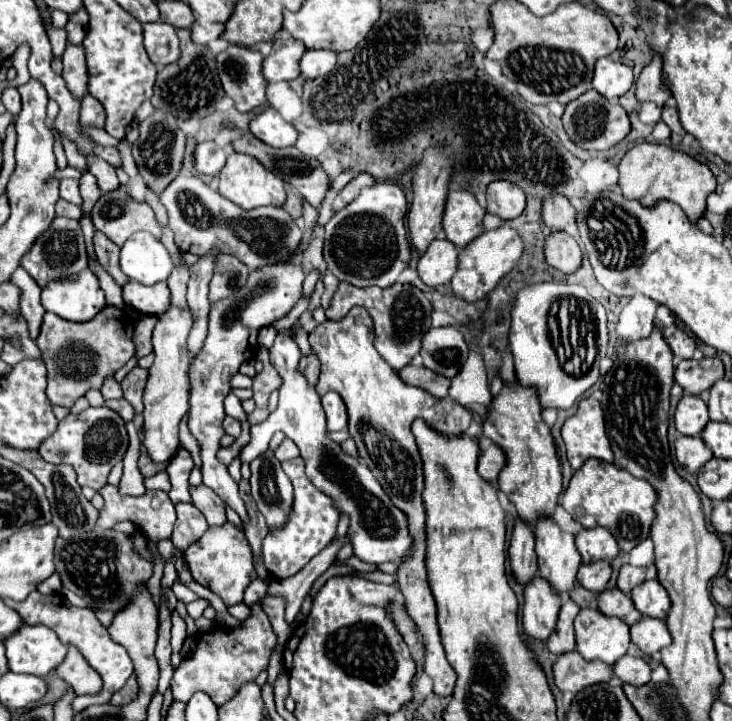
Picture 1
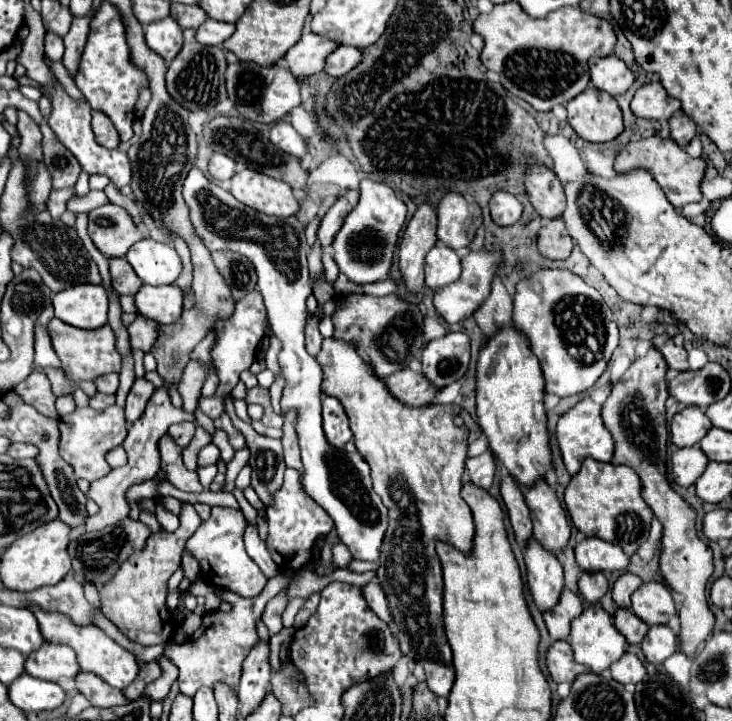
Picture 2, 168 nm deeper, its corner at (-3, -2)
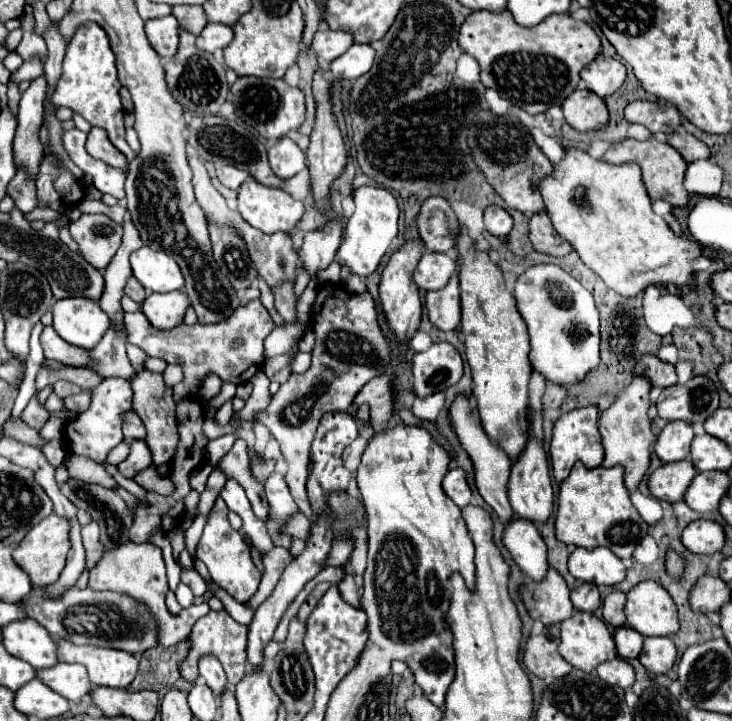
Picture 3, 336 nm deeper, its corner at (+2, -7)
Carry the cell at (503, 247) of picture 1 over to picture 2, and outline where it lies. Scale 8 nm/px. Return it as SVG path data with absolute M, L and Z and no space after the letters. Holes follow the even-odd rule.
M472 251L462 259L462 275L456 283L442 287L434 293L434 307L440 313L440 317L448 323L460 323L462 319L470 317L490 295L490 283L500 265L500 253L498 251Z

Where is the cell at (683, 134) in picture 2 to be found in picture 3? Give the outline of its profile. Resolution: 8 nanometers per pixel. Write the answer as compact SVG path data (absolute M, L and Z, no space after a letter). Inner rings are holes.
M673 132L667 136L667 142L685 158L685 162L709 158L709 148L689 132Z

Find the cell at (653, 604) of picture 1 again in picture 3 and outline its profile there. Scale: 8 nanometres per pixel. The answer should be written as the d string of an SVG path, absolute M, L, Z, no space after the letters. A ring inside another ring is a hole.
M639 582L627 592L627 624L643 636L673 636L679 630L677 608L661 584Z

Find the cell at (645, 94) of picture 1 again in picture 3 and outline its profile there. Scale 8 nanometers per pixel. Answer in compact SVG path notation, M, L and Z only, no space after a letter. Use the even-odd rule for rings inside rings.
M635 100L629 102L625 108L625 120L627 122L639 122L647 126L653 134L663 132L671 134L681 128L681 116L671 104L661 102L649 102L649 100Z

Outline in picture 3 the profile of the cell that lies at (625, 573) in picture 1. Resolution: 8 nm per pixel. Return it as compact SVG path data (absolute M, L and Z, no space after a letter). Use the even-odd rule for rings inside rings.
M613 590L603 602L603 618L615 628L625 626L625 596L627 594L621 590Z

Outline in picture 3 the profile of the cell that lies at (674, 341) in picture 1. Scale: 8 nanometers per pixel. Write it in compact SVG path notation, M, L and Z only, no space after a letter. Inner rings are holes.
M643 354L639 358L639 362L635 364L635 372L637 374L647 374L647 378L651 380L653 386L667 388L667 386L677 384L675 366L669 364L669 362L663 362L655 354Z

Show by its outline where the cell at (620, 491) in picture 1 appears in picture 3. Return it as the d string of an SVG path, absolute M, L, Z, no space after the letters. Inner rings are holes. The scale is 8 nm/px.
M575 464L569 478L561 482L559 512L555 520L555 532L561 542L587 550L605 546L619 558L631 558L635 546L647 536L647 530L647 522L629 500L621 466L585 468L583 464Z

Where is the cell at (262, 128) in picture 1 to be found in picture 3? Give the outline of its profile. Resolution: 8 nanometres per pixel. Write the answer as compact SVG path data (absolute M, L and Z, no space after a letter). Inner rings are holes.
M283 136L279 138L271 148L269 148L269 164L273 168L273 172L279 176L279 178L291 178L295 176L297 172L305 170L305 154L299 150L299 146Z

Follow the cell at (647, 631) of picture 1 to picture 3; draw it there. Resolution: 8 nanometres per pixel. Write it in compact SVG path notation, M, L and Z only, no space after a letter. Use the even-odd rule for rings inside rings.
M649 636L643 642L639 662L647 668L649 674L667 674L675 664L677 650L675 642L669 636Z

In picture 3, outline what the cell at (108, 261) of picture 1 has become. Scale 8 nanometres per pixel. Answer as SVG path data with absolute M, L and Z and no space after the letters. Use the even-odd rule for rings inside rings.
M131 276L131 280L127 280L127 284L125 284L125 294L131 298L131 300L135 300L139 306L141 306L141 302L147 298L147 292L145 292L145 288Z

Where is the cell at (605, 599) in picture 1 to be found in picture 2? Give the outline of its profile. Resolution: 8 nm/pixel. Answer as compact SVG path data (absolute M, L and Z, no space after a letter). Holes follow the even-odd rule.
M616 609L614 625L624 635L624 639L626 639L628 645L638 645L644 639L646 631L648 631L648 625L642 619L638 619L628 609Z

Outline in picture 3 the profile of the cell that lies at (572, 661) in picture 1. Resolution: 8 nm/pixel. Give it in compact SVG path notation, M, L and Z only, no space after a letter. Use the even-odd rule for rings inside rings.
M547 626L539 636L527 640L523 662L531 674L543 680L557 680L571 672L571 664L559 654L559 640L559 626Z

